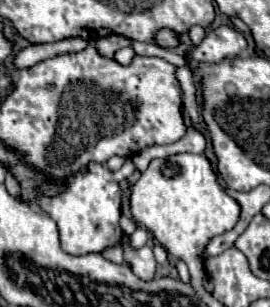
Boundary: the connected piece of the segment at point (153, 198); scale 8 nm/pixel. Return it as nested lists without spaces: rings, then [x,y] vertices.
[[[179,153],[167,159],[155,159],[151,161],[151,165],[147,167],[147,171],[141,173],[139,181],[131,187],[131,213],[133,213],[133,221],[137,225],[145,225],[153,237],[167,249],[167,253],[183,259],[189,265],[191,271],[191,285],[195,287],[195,291],[203,289],[201,287],[201,279],[205,275],[203,271],[203,263],[199,261],[199,253],[205,249],[205,245],[215,237],[221,235],[225,231],[231,231],[239,219],[239,205],[235,199],[231,199],[223,187],[219,185],[211,163],[207,161],[205,155],[193,155],[193,153]]]

